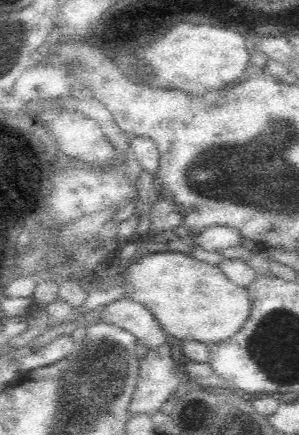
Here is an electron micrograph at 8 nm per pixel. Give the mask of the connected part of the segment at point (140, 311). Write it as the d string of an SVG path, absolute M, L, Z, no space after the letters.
M122 298L118 302L104 306L102 310L104 310L100 318L102 322L108 322L108 324L114 324L132 332L138 338L138 342L144 344L150 352L164 350L162 348L162 344L166 342L164 328L156 322L154 314L142 304Z

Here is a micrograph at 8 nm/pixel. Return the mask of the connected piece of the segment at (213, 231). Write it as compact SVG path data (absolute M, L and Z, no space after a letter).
M210 226L210 228L204 228L204 232L196 234L192 238L192 242L198 248L202 248L204 252L224 252L228 248L246 246L246 242L240 236L240 232L234 230L234 228L226 228L226 226Z

